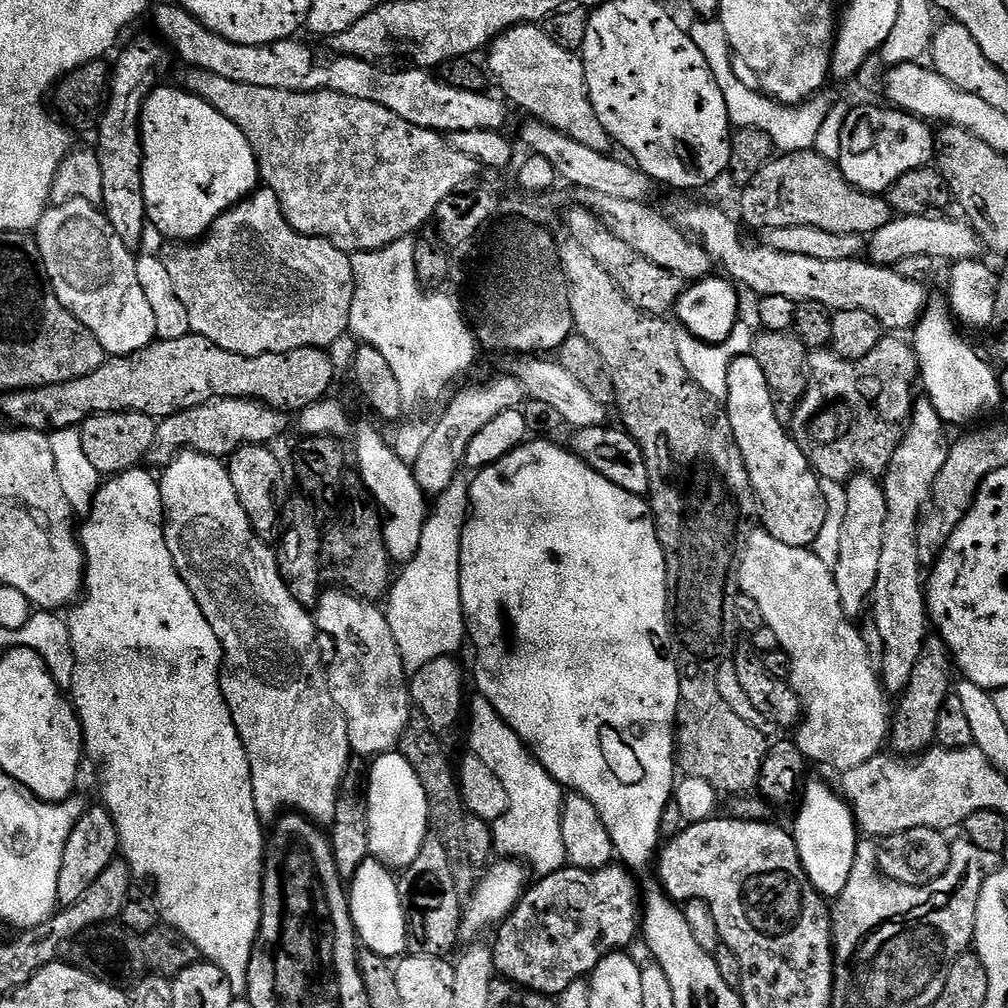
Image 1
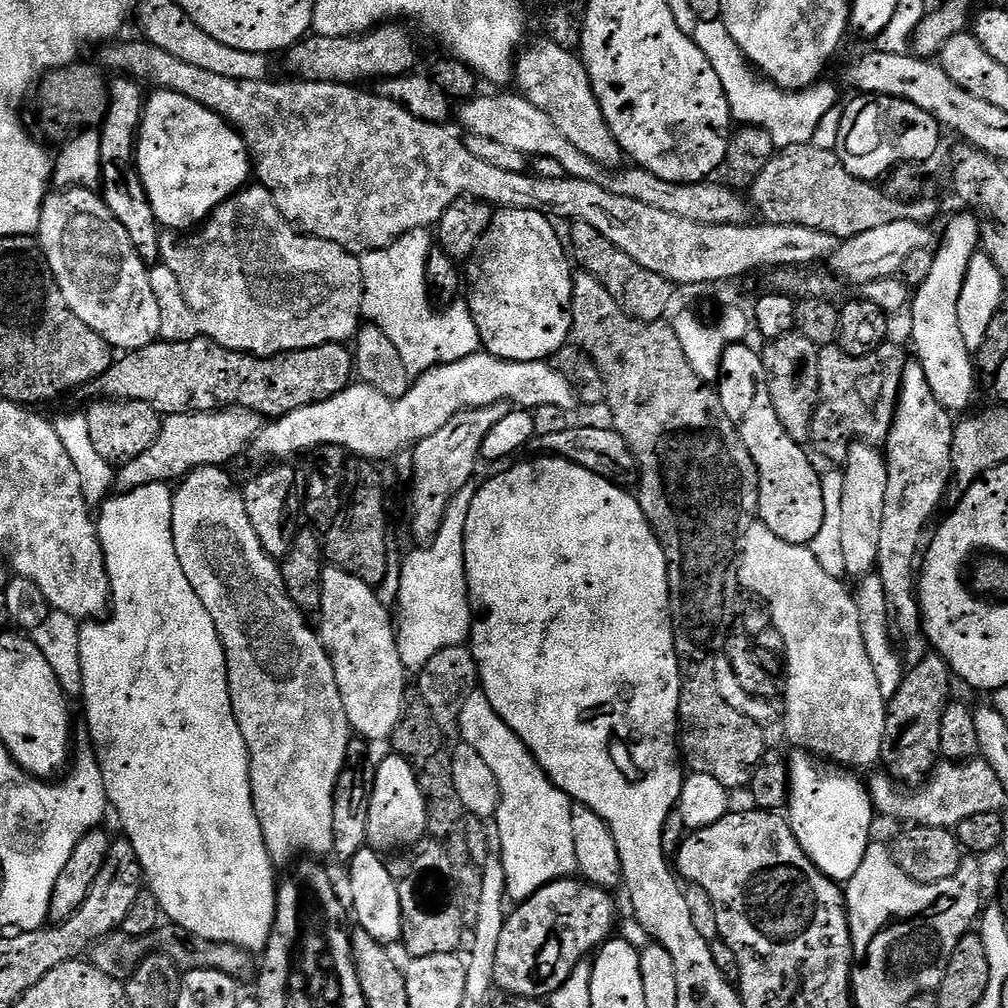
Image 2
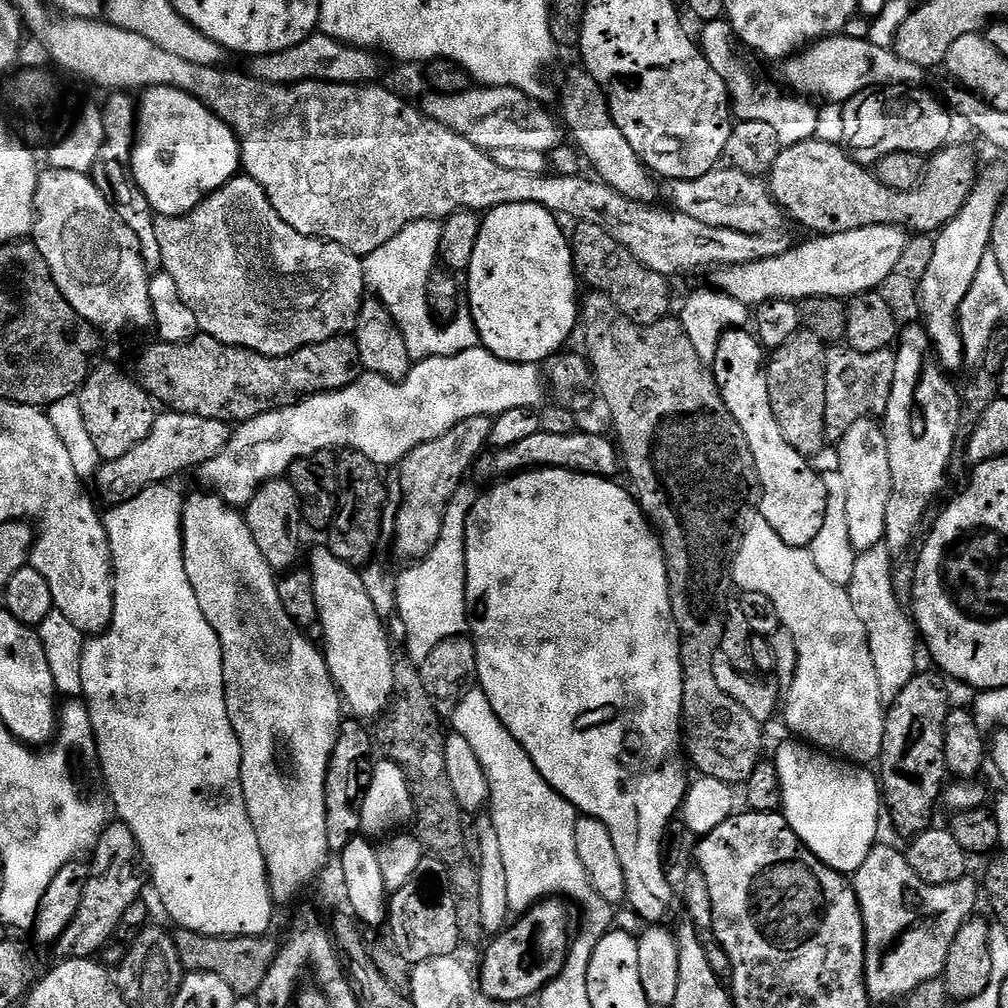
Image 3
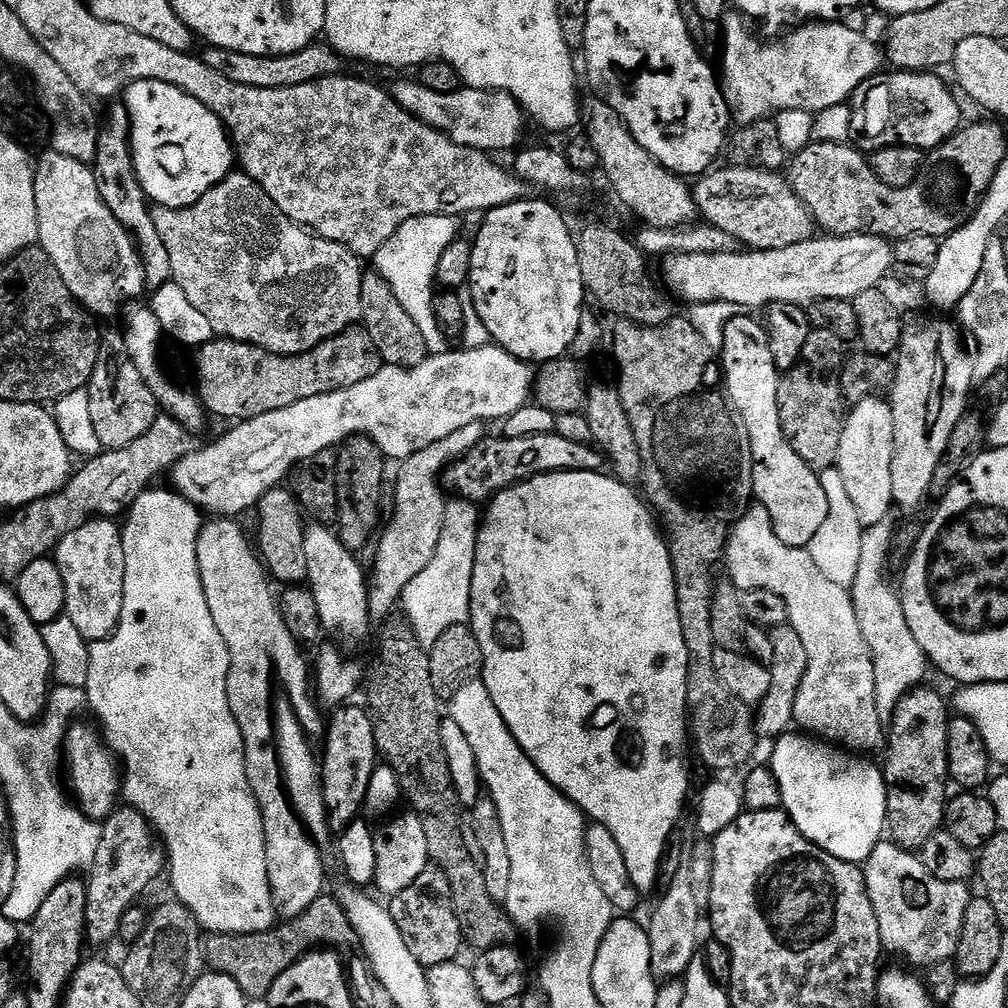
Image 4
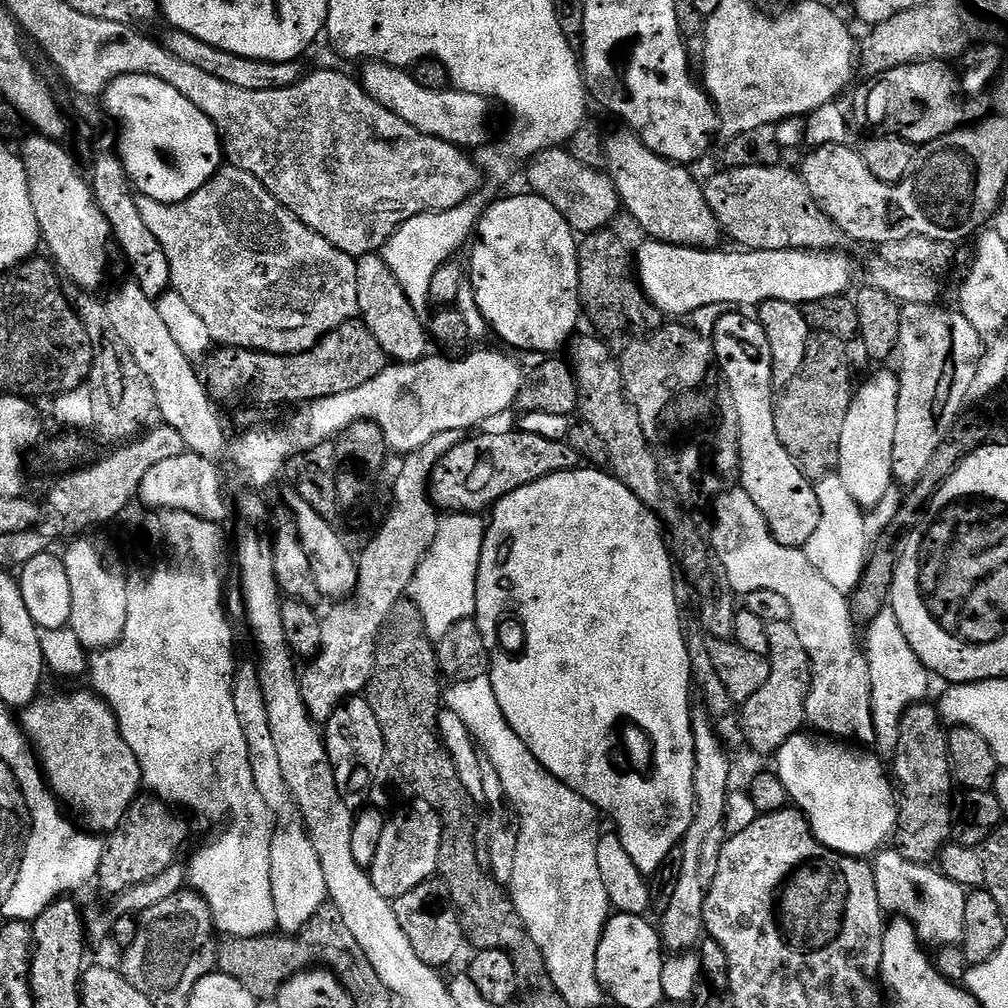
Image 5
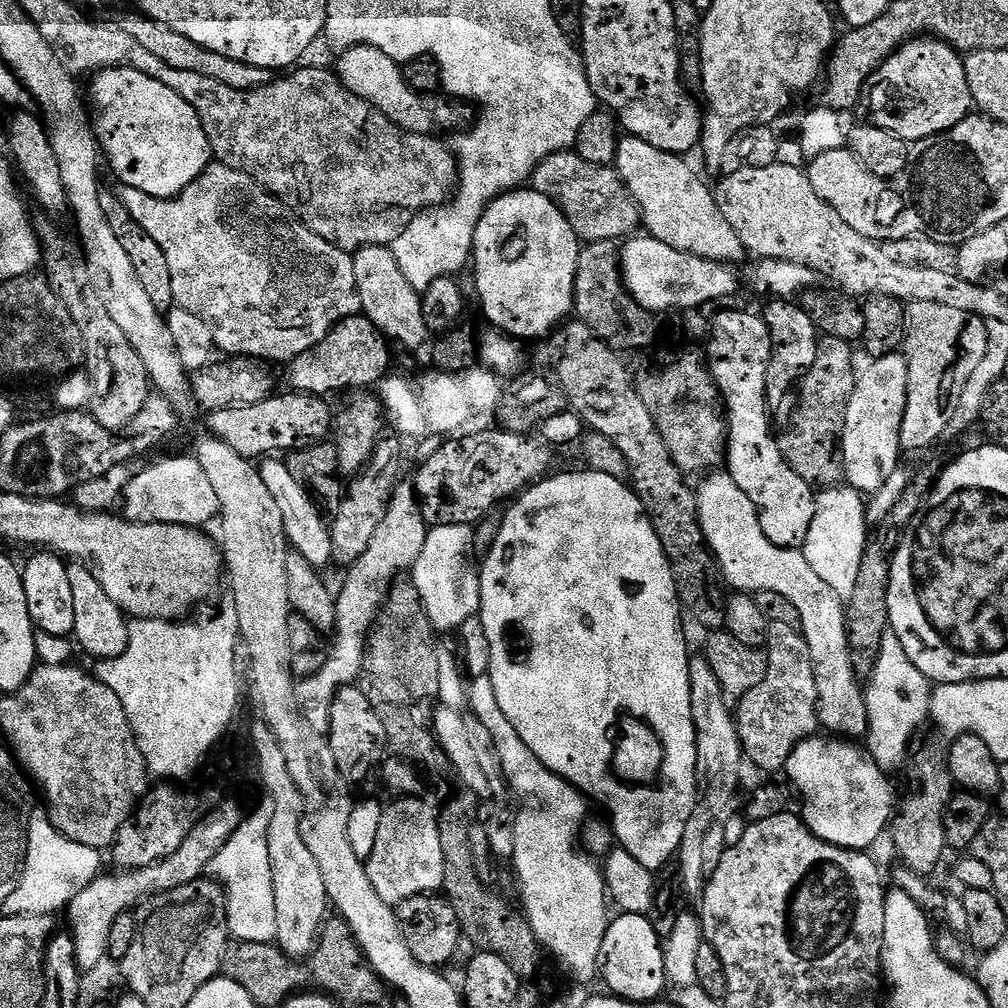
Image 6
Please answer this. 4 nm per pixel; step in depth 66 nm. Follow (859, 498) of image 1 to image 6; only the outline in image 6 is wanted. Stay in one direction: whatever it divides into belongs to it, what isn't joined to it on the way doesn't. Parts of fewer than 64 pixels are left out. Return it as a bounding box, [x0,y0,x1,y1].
[842,354,908,494]

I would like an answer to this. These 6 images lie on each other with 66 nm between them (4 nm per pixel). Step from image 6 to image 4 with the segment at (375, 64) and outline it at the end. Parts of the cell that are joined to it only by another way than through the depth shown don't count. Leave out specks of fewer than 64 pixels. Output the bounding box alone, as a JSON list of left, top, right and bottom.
[390,78,526,154]

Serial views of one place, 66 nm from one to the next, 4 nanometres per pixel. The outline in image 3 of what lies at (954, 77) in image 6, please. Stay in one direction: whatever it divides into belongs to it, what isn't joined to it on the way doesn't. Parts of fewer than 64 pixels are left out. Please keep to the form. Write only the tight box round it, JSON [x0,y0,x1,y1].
[843,86,954,166]

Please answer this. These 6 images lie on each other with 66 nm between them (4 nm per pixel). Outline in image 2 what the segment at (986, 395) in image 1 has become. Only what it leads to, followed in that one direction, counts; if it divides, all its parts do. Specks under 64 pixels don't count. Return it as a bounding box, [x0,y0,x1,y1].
[910,215,981,414]

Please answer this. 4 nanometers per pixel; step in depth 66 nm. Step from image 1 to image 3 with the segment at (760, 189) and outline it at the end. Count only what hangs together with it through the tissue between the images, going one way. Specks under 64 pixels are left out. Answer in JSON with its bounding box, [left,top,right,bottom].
[766,138,978,236]

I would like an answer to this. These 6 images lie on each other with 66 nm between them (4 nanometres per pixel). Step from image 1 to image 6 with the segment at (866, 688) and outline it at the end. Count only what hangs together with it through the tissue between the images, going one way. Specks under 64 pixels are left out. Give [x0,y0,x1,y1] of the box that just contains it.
[695,470,868,738]

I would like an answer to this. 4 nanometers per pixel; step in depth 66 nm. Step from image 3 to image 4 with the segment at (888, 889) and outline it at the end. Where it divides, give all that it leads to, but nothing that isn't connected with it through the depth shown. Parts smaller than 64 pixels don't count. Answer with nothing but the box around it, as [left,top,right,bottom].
[862,842,970,966]

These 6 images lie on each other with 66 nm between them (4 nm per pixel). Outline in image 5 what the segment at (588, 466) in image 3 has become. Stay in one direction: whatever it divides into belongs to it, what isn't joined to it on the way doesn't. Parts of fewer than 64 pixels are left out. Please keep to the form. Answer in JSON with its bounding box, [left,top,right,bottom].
[428,430,581,514]

